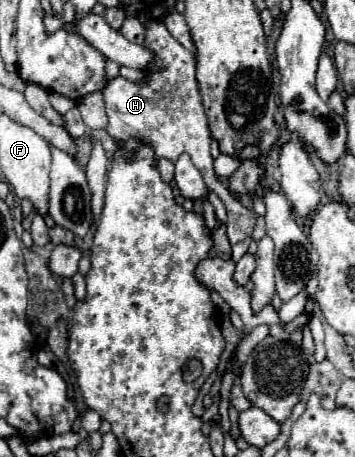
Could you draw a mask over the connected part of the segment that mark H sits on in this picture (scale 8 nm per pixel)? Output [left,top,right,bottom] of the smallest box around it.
[103,19,255,245]

